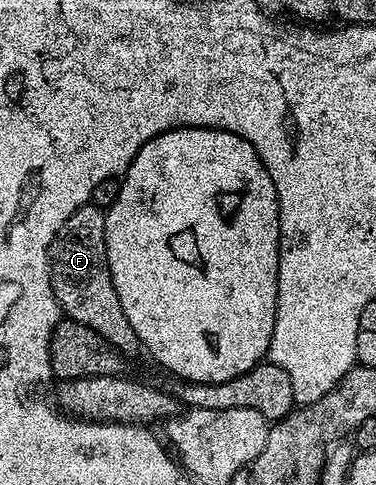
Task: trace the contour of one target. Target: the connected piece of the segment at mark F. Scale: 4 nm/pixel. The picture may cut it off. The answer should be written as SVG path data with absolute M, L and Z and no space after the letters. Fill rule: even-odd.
M86 204L74 211L74 215L70 215L56 232L51 247L52 286L65 318L98 331L106 343L125 355L131 355L135 349L141 348L141 344L134 335L134 327L130 327L130 319L126 319L126 311L122 311L122 303L118 303L118 291L114 291L106 251L104 215L105 210L97 205Z

